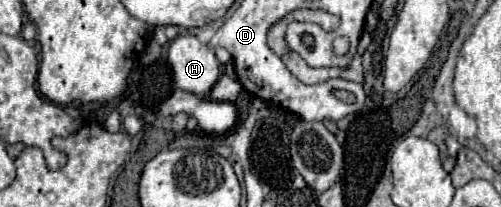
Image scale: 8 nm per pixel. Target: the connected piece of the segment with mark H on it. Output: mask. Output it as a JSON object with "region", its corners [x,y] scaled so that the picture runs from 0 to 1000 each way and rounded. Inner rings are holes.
{"region":[[[363,164],[351,193],[339,203],[335,232],[335,309],[347,348],[347,396],[359,435],[395,454],[395,464],[415,464],[423,415],[435,396],[439,377],[439,300],[427,271],[427,242],[415,232],[411,213],[403,213],[391,174],[383,164]]]}

